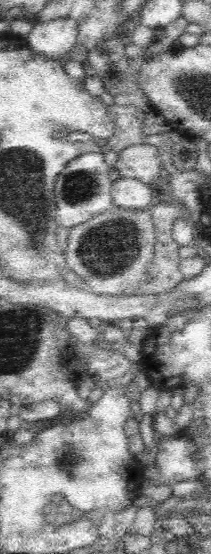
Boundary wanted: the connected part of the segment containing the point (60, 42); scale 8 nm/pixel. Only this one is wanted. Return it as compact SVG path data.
M58 18L34 21L26 41L32 52L64 59L64 55L70 53L77 43L78 35L78 22L75 19Z

